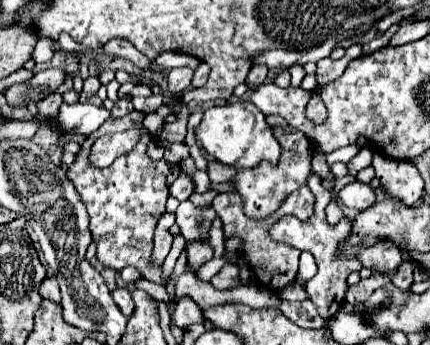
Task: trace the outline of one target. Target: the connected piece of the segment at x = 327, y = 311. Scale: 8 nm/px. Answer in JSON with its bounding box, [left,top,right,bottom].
[270,173,362,319]

